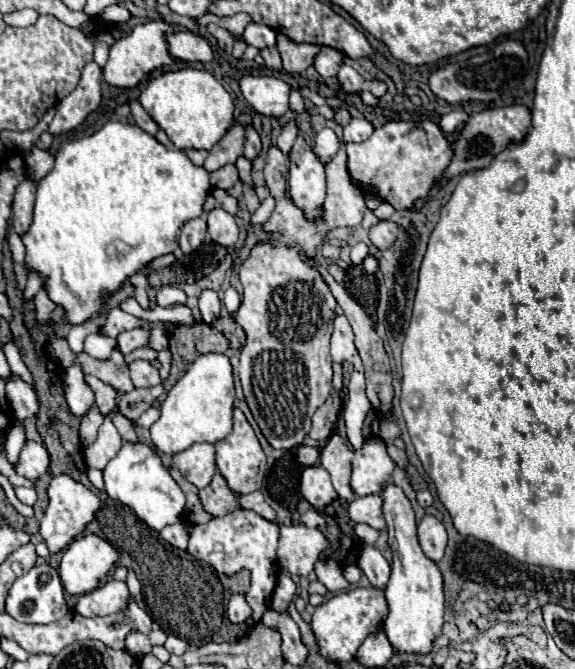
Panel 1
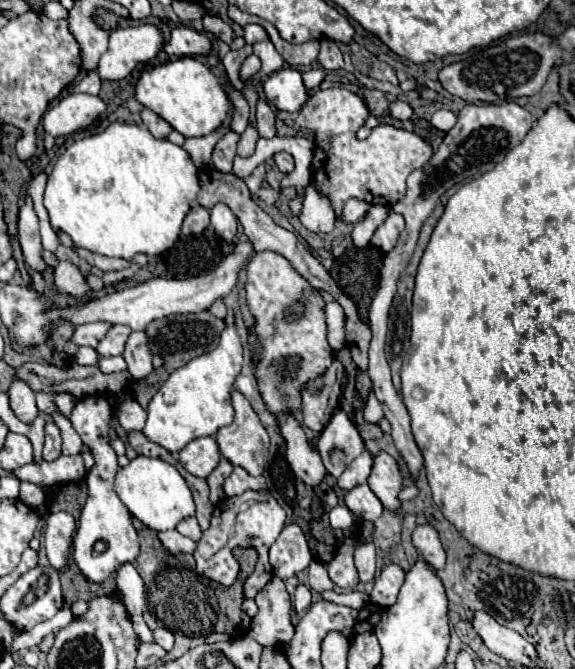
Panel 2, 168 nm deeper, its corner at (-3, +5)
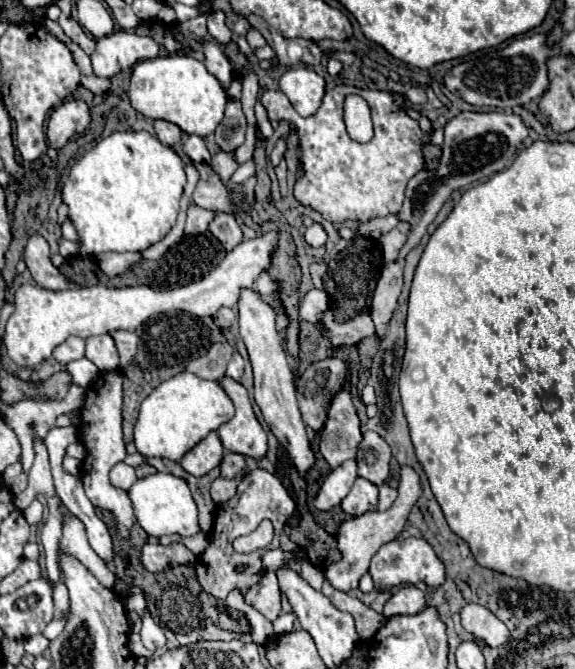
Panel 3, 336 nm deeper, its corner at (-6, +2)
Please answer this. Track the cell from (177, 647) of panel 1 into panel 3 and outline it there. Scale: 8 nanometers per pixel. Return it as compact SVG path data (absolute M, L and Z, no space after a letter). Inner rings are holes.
M147 613L145 619L143 619L143 627L141 627L141 641L147 649L151 651L159 651L159 649L165 649L167 645L167 637L163 633L163 629L151 619L151 615Z

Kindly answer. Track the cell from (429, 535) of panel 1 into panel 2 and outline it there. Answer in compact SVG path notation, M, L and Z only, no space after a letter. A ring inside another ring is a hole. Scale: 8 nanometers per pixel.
M430 524L416 526L416 530L412 532L412 544L418 550L418 556L428 566L432 566L434 570L444 568L444 564L446 564L446 552L444 552L444 548L440 544L438 532Z

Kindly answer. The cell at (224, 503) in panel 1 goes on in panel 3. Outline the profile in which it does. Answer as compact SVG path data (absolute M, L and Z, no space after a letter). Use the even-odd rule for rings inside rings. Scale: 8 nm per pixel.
M225 453L225 459L221 463L221 477L225 479L233 479L239 471L245 469L245 457L237 455L237 453Z

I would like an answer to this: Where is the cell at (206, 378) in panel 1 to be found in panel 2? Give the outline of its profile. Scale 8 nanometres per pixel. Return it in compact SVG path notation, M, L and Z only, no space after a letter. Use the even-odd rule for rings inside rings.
M228 326L222 332L220 344L210 354L190 360L190 364L174 370L160 390L152 396L148 404L148 420L142 434L166 448L172 454L178 454L188 442L200 436L212 436L218 428L228 426L234 418L234 408L230 404L230 392L234 380L242 368L242 344L234 326Z

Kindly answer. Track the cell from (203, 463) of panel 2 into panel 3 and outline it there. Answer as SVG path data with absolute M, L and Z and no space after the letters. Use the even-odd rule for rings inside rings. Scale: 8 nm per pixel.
M209 433L191 451L187 451L179 463L187 473L201 477L201 475L207 475L211 469L219 467L223 461L223 455L225 455L225 451L219 441L219 435Z

